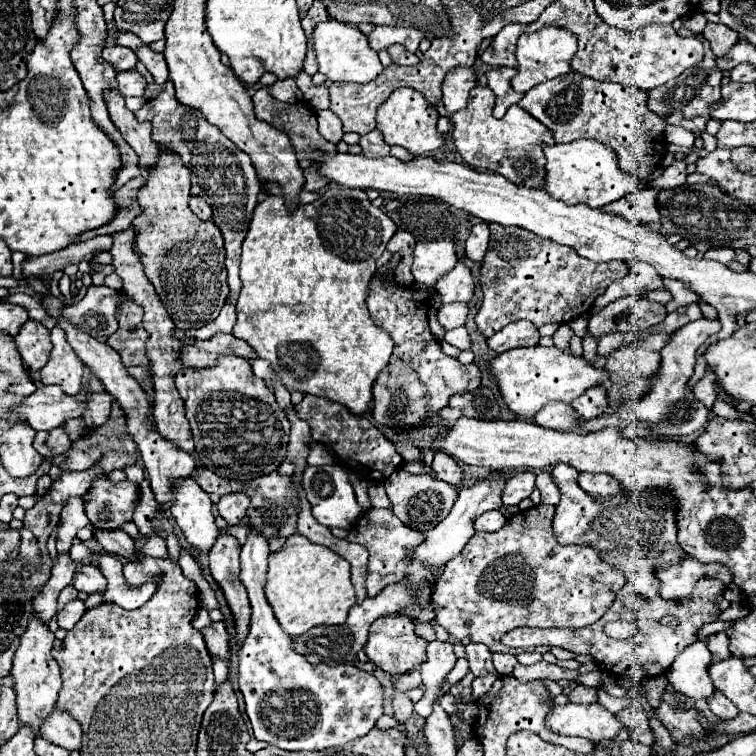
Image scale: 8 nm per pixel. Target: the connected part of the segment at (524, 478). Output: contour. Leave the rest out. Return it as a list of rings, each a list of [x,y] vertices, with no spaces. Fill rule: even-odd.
[[[530,470],[512,476],[512,478],[506,482],[504,490],[502,490],[502,502],[504,502],[506,506],[516,506],[520,500],[524,500],[524,498],[528,498],[528,496],[532,494],[534,482],[536,482],[536,476],[534,476],[534,472],[530,472]]]

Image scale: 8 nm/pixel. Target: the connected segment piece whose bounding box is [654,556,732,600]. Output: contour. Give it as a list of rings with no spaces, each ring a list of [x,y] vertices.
[[[684,556],[674,566],[660,566],[654,572],[656,580],[660,582],[660,596],[664,600],[682,600],[690,598],[694,584],[700,578],[714,578],[720,580],[726,588],[732,584],[732,576],[728,574],[726,566],[720,566],[720,562],[696,562],[692,556]]]

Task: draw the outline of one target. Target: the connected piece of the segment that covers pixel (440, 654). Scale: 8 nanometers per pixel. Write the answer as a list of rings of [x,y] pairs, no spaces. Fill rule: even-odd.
[[[430,642],[426,648],[426,656],[428,660],[420,666],[420,674],[422,674],[422,684],[424,688],[424,696],[414,704],[416,712],[422,718],[428,718],[432,714],[432,706],[440,688],[442,678],[454,668],[456,664],[456,656],[452,652],[452,644],[450,642]]]

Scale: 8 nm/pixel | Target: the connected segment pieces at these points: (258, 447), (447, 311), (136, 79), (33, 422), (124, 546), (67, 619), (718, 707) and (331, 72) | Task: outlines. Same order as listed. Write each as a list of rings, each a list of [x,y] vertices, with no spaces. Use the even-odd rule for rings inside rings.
[[[218,358],[216,366],[194,370],[186,390],[182,390],[182,384],[176,384],[176,388],[184,400],[186,418],[202,466],[224,478],[252,480],[274,472],[284,462],[290,422],[266,382],[254,376],[246,358]]]
[[[462,302],[442,304],[442,306],[438,308],[438,322],[440,322],[446,330],[458,328],[458,326],[464,326],[466,314],[468,314],[468,306],[462,304]]]
[[[138,70],[130,72],[118,72],[118,90],[124,96],[144,96],[146,90],[146,80]]]
[[[44,386],[42,390],[36,390],[36,394],[30,394],[20,406],[16,406],[10,414],[10,422],[24,420],[34,430],[54,430],[60,424],[82,418],[88,408],[88,402],[78,400],[76,396],[64,394],[60,386]]]
[[[92,528],[94,538],[100,542],[100,546],[106,552],[112,552],[116,556],[128,558],[128,560],[136,560],[136,548],[134,548],[134,540],[120,528],[120,530],[96,530]]]
[[[74,600],[74,602],[68,602],[66,608],[60,612],[58,616],[58,626],[64,628],[64,630],[72,630],[72,626],[82,618],[86,606],[82,600]]]
[[[714,690],[712,698],[708,698],[708,708],[712,710],[712,714],[716,714],[718,718],[724,718],[724,720],[734,718],[738,714],[732,700],[724,698],[724,694],[720,694],[720,690]]]
[[[336,20],[320,22],[312,32],[312,48],[316,54],[316,62],[320,66],[320,72],[326,74],[330,82],[366,84],[374,80],[384,68],[378,60],[378,54],[368,46],[366,36],[356,26],[346,22],[336,22]]]

